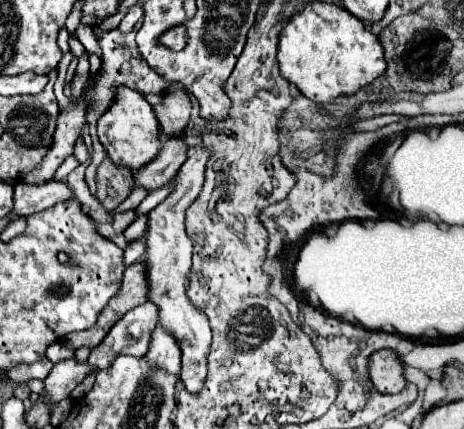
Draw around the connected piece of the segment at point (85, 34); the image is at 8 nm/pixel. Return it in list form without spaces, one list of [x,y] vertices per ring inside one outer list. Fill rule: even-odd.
[[[80,22],[78,28],[76,28],[76,36],[78,36],[78,40],[84,44],[84,48],[86,48],[88,52],[96,52],[96,54],[100,56],[100,46],[98,46],[98,42],[96,42],[96,36],[94,36],[94,30],[92,30],[92,28],[82,26],[82,22]]]

